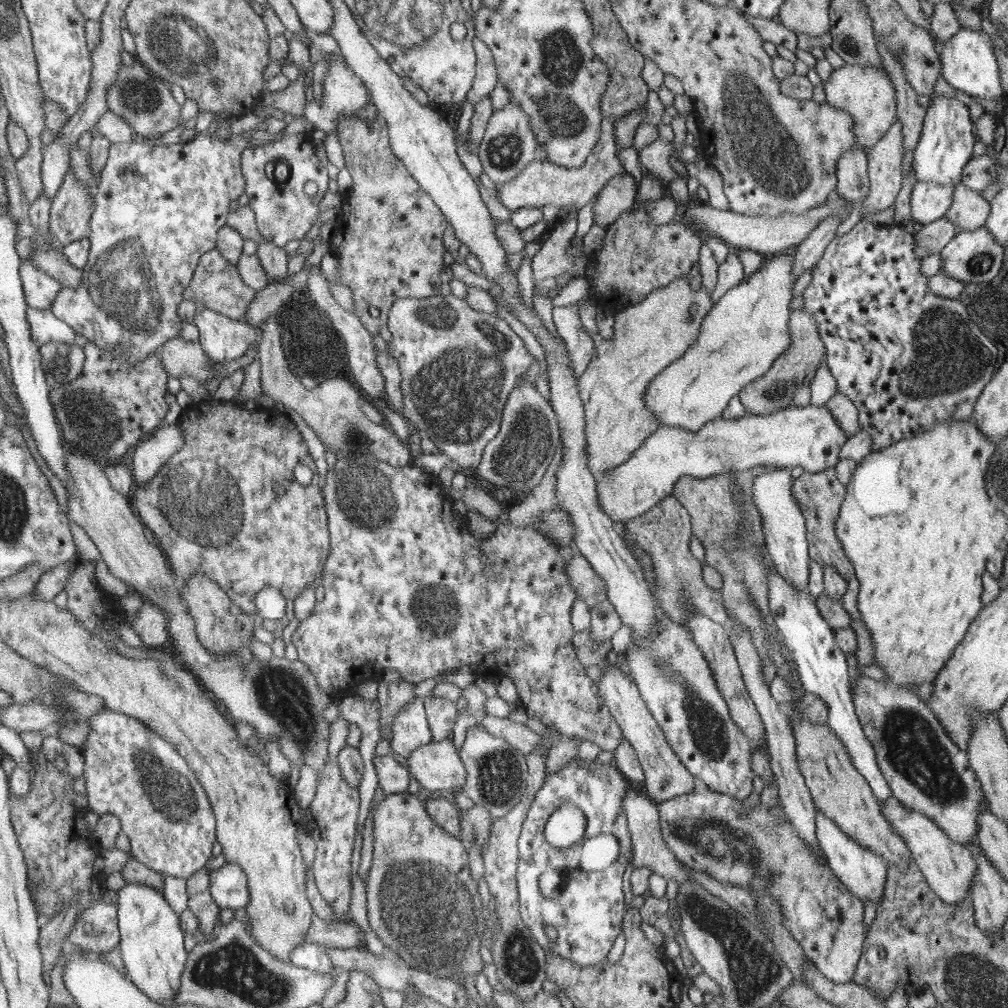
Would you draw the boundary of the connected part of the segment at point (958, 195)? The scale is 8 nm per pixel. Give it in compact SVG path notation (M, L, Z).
M960 182L955 186L952 204L944 217L957 226L958 232L973 231L985 226L990 211L991 202Z

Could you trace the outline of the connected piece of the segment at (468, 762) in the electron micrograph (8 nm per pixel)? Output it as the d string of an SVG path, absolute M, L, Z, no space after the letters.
M478 723L467 729L459 756L467 770L467 783L462 787L464 795L475 805L484 806L494 820L505 817L523 799L527 789L527 777L530 775L526 754L504 737L497 737Z

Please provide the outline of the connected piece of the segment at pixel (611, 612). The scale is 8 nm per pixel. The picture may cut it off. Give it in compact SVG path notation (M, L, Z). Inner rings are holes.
M606 598L595 604L591 609L591 637L601 643L608 640L623 624L619 612L616 612L614 605Z

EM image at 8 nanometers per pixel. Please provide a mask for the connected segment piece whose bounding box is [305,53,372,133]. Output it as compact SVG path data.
M330 53L323 62L326 60L332 60L332 63L330 69L328 69L328 73L326 73L322 80L322 89L324 89L322 103L314 99L308 101L305 106L305 118L308 122L311 122L316 129L321 129L328 133L335 128L340 116L355 116L360 109L363 109L368 103L372 102L368 89L364 87L360 78L347 67L341 54Z

